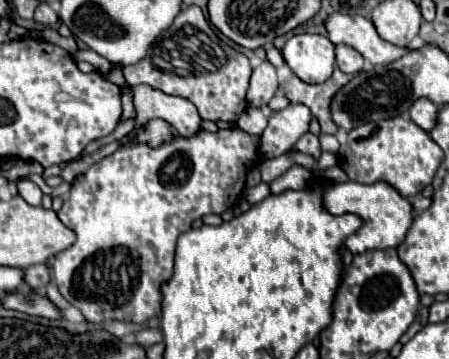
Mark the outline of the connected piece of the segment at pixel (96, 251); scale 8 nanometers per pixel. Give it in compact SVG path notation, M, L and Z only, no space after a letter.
M238 126L234 128L218 128L216 132L206 132L200 130L198 134L184 138L180 134L176 134L168 144L162 144L160 148L148 148L148 144L136 144L136 142L128 142L122 148L118 148L114 154L102 158L100 162L92 164L86 174L82 174L82 178L72 182L72 190L70 190L70 198L64 202L62 210L58 212L58 218L76 232L76 242L62 250L52 266L52 280L58 286L60 294L74 306L78 306L84 312L84 318L98 324L102 320L124 320L124 322L134 322L134 324L142 324L150 318L154 318L160 312L160 304L162 304L162 296L160 296L160 284L168 282L172 278L172 268L174 268L174 252L176 252L176 240L182 232L188 232L192 226L192 220L202 218L206 214L222 214L224 210L232 208L234 203L238 203L242 197L242 192L246 187L246 177L248 170L252 168L254 160L258 162L258 144L260 144L260 136L252 136L244 130L240 130Z

